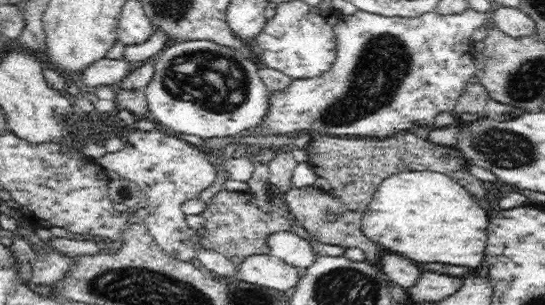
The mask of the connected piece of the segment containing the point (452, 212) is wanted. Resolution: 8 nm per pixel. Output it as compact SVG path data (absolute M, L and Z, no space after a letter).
M431 171L396 173L378 187L363 212L362 233L391 252L416 261L440 261L476 270L484 257L489 219L466 188L448 175Z

